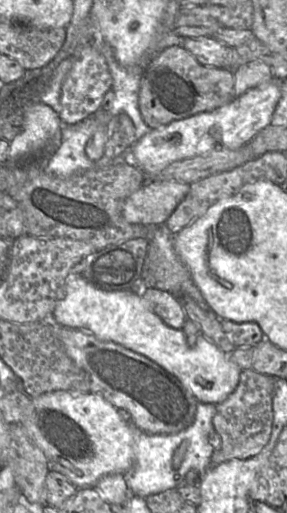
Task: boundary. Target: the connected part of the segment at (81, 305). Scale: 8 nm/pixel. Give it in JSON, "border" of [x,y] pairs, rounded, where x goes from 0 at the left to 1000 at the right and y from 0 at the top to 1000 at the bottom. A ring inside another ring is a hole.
{"border":[[[254,534],[230,546],[223,573],[185,604],[181,622],[206,635],[310,647],[345,663],[418,671],[519,698],[606,731],[693,784],[760,789],[815,764],[833,747],[843,721],[805,702],[801,690],[767,682],[704,651],[693,651],[676,667],[659,667],[659,657],[631,641],[589,637],[537,610],[491,571],[449,563],[359,565],[321,556],[289,536]]]}

